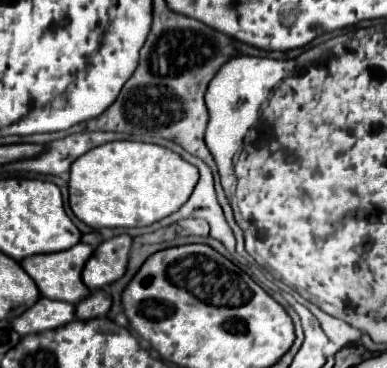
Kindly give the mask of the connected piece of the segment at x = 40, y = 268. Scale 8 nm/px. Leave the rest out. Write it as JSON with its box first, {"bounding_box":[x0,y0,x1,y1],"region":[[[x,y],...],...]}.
{"bounding_box":[20,244,92,304],"region":[[[76,244],[76,246],[72,246],[68,250],[62,250],[62,252],[28,256],[20,264],[28,272],[28,276],[36,282],[36,286],[38,286],[38,290],[40,290],[42,296],[76,304],[76,302],[80,302],[80,298],[86,298],[90,294],[90,290],[84,286],[82,276],[80,276],[82,268],[84,268],[84,262],[90,258],[90,254],[92,254],[92,246],[88,246],[88,244]]]}

